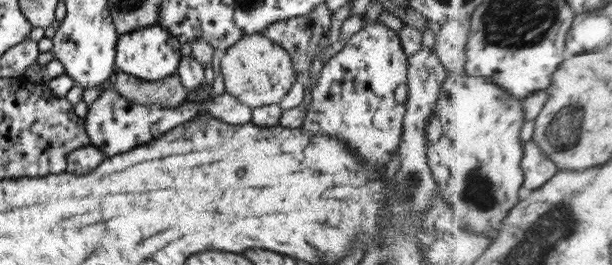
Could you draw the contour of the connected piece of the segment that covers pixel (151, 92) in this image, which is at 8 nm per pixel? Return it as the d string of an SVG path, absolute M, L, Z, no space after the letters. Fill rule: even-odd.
M114 72L114 91L138 105L176 107L186 99L187 89L175 74L158 81L146 81L126 73Z

